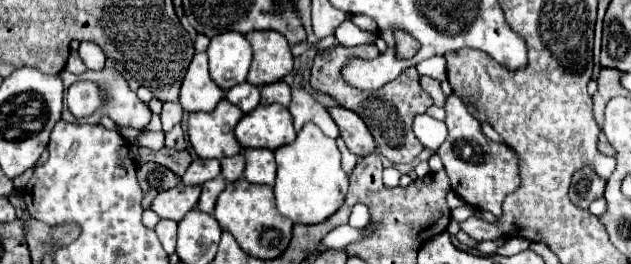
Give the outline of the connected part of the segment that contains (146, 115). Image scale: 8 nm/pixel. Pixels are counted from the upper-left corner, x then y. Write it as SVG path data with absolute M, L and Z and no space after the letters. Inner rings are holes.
M104 68L104 72L90 72L88 70L80 76L74 76L64 70L64 72L60 72L60 76L65 92L72 83L78 80L102 80L104 90L108 90L108 98L106 98L102 110L96 110L88 118L80 118L86 124L98 124L100 116L110 116L118 126L130 126L130 128L142 130L150 122L150 116L152 116L150 108L136 96L136 92L132 92L128 88L128 84L120 72Z

